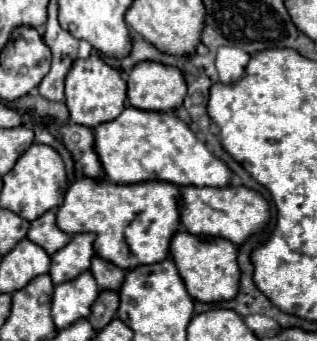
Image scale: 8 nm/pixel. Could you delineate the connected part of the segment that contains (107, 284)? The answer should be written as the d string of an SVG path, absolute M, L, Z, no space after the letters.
M94 256L90 272L96 278L100 288L114 288L114 292L118 292L118 288L122 286L122 276L126 276L124 270L120 270L118 266L114 266L98 256Z

